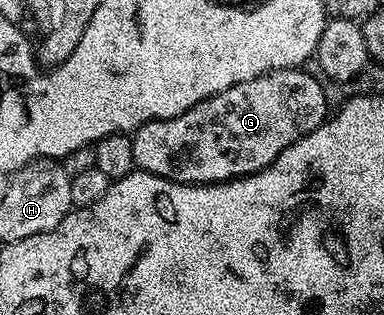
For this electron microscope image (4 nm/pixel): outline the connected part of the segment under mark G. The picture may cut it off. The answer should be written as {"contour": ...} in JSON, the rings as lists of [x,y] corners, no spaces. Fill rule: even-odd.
{"contour":[[[286,67],[241,81],[168,119],[154,119],[133,132],[136,168],[174,183],[228,183],[270,165],[289,145],[328,118],[327,95],[307,69]]]}

